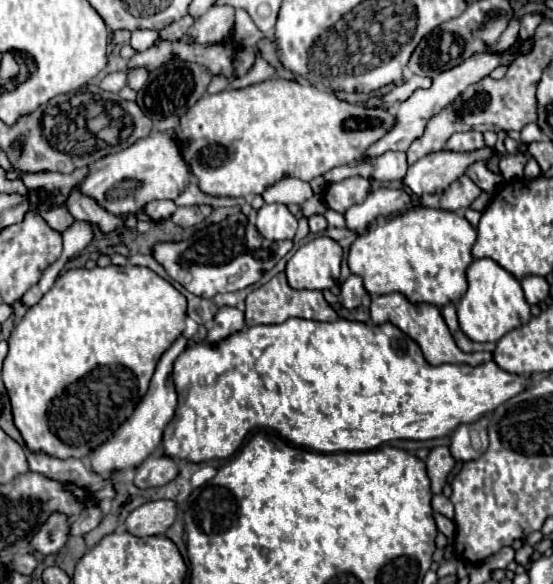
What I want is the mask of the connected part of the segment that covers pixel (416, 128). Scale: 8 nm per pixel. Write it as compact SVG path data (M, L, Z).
M533 36L527 38L527 40L517 38L517 42L519 42L519 48L517 48L515 52L511 52L511 50L497 52L495 46L487 46L483 52L473 54L471 58L463 60L459 66L455 66L455 68L451 68L451 70L445 70L443 74L435 76L435 78L433 78L433 86L431 86L429 90L417 90L411 98L407 98L405 102L401 102L399 106L395 106L395 108L391 110L391 114L395 114L395 126L393 126L383 138L379 138L379 142L375 142L375 144L367 150L367 156L377 158L377 156L381 156L381 154L387 152L387 150L407 150L407 148L411 146L411 142L423 134L425 124L427 124L427 120L429 120L431 116L435 116L435 114L437 114L439 110L443 110L449 102L453 102L467 86L471 86L471 84L475 84L475 82L487 78L497 66L511 66L511 62L515 62L515 58L527 54L527 50L531 50L531 46L535 44L535 38L533 38Z

